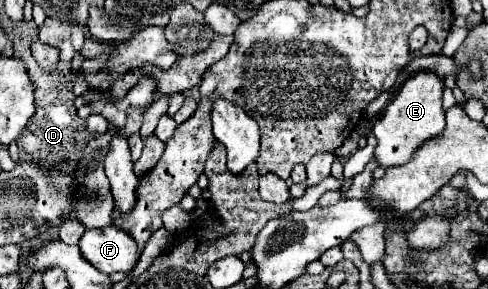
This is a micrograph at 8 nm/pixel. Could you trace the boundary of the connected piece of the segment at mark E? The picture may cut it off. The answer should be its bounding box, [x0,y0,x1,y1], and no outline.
[372,71,446,169]

